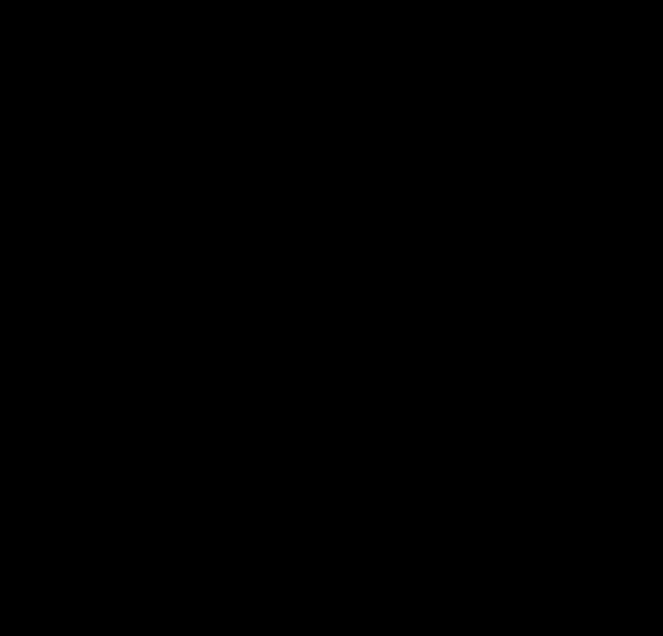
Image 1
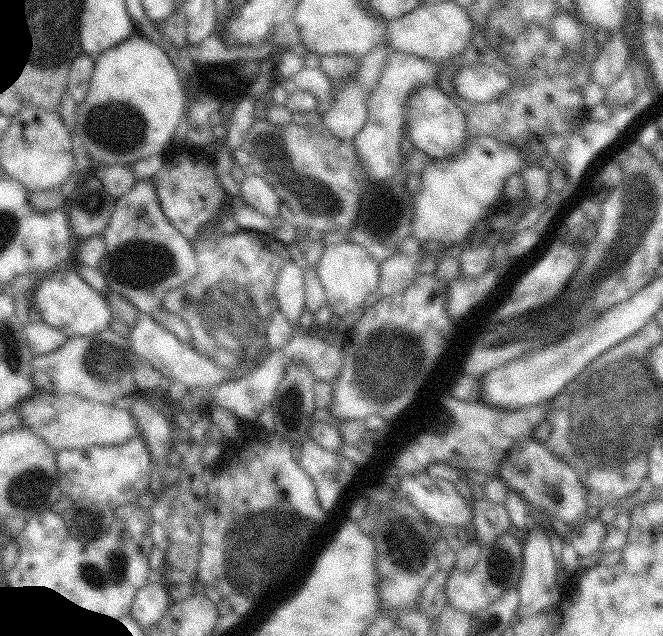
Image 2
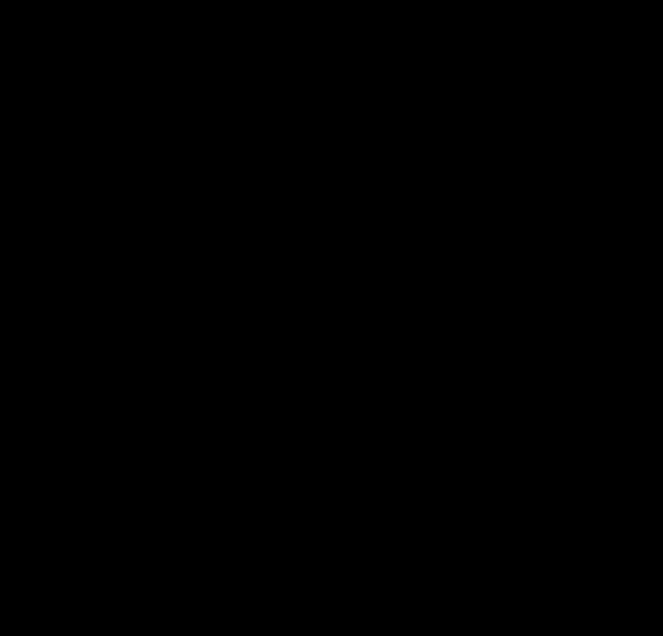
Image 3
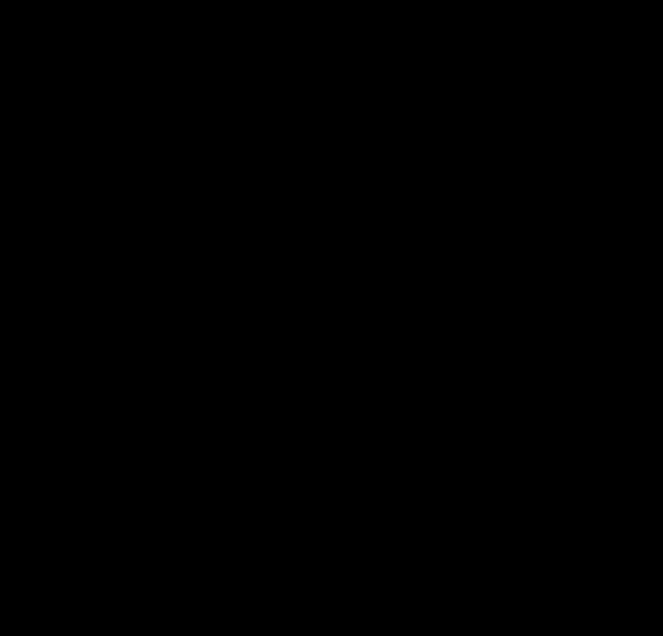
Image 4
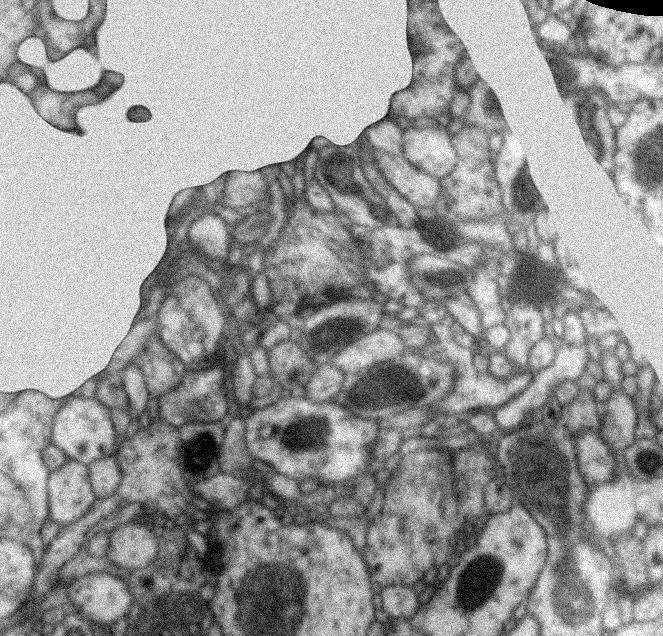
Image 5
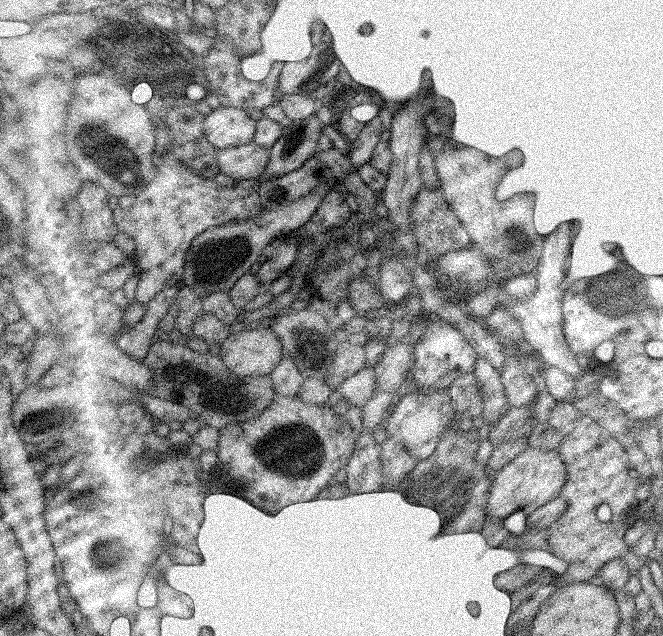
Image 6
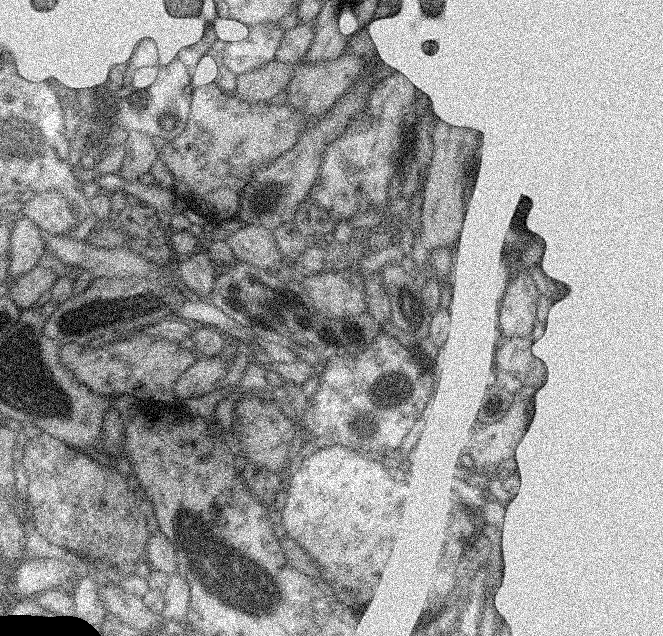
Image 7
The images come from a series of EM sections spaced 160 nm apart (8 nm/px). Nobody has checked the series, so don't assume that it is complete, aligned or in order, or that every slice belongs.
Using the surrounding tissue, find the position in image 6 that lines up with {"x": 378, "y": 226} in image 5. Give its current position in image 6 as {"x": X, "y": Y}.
{"x": 283, "y": 211}

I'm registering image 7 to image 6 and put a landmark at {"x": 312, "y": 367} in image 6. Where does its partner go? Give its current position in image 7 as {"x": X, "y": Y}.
{"x": 404, "y": 315}

